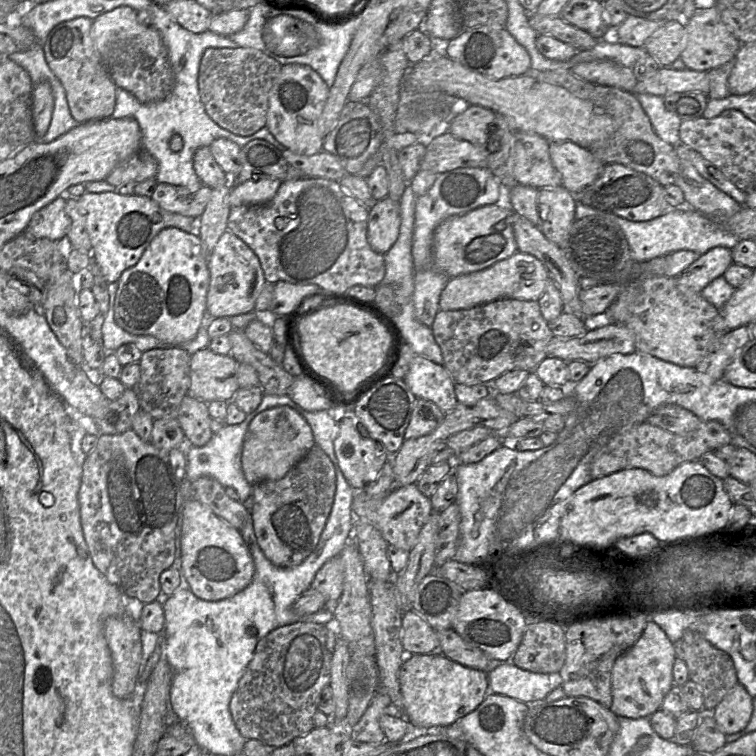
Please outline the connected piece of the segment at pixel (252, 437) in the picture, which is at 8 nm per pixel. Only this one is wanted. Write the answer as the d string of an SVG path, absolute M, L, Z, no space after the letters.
M286 405L266 409L253 418L244 437L241 456L244 476L252 485L265 480L279 480L314 445L310 425L296 410Z

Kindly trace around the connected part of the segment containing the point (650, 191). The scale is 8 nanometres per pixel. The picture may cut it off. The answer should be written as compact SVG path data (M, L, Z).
M605 164L599 177L576 197L577 202L630 221L649 221L664 214L669 205L665 189L650 176L622 164Z

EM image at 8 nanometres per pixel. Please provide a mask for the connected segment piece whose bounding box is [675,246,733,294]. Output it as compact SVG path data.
M715 247L683 270L675 279L678 288L685 294L697 294L714 279L722 276L733 263L732 251L726 247Z

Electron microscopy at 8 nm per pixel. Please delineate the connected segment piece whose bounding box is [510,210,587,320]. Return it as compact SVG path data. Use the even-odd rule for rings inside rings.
M511 210L510 213L510 224L513 229L517 251L534 256L542 262L547 269L550 278L556 283L563 300L563 311L580 319L586 319L587 317L582 310L581 301L579 299L579 293L581 291L579 285L580 277L572 269L559 246L549 241L538 226L533 225L513 210Z

